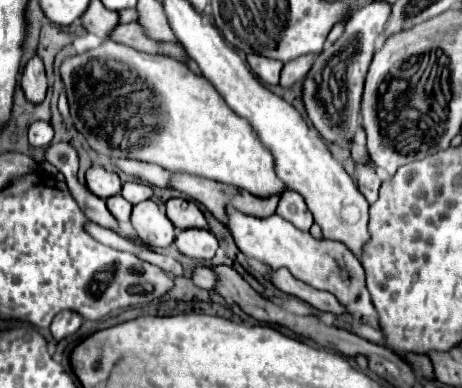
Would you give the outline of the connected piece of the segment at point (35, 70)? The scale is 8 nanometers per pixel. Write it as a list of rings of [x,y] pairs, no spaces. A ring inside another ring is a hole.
[[[38,56],[32,58],[26,64],[26,68],[22,72],[20,86],[22,86],[22,92],[24,92],[24,96],[26,96],[28,102],[40,104],[44,100],[48,82],[46,82],[46,74],[44,74],[44,64],[42,64],[42,60]]]

